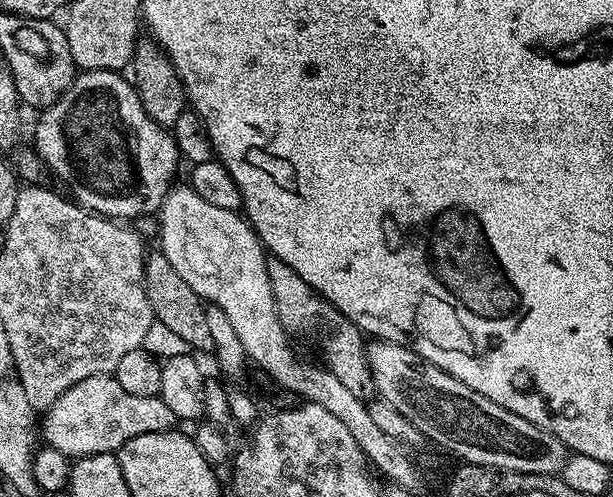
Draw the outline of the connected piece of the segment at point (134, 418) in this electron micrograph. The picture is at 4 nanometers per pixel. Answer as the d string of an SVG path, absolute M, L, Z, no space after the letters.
M113 375L93 376L76 382L72 390L66 390L52 407L46 409L44 419L40 424L41 439L71 458L117 453L124 442L140 434L169 432L176 424L172 410L164 406L161 396L128 394Z

